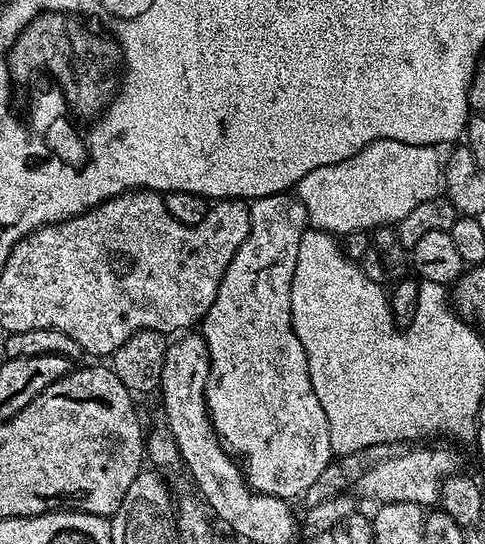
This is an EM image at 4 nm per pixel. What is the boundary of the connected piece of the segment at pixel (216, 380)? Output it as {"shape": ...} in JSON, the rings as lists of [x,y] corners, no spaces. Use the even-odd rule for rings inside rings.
{"shape":[[[291,192],[257,197],[251,202],[250,231],[238,247],[230,267],[222,275],[218,295],[202,322],[202,336],[208,348],[208,378],[204,398],[212,426],[225,449],[244,456],[245,478],[255,492],[293,499],[307,494],[308,488],[332,464],[330,427],[308,374],[306,351],[292,326],[290,291],[298,263],[298,243],[309,228],[308,212]]]}

